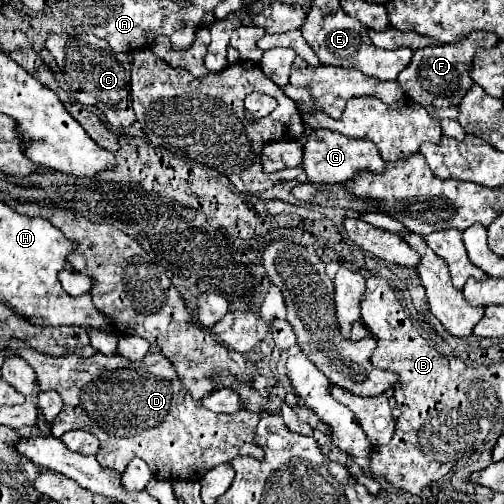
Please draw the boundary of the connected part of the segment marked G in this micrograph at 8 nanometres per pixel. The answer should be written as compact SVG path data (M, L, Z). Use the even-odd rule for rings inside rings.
M315 130L313 136L309 136L305 148L303 148L303 170L307 174L309 182L315 184L341 184L347 180L353 180L353 174L359 170L369 172L381 172L385 162L379 156L379 150L369 140L357 140L343 136L333 130Z

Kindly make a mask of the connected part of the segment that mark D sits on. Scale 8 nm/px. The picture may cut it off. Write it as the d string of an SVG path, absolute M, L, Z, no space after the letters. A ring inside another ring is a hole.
M11 340L7 346L15 356L23 358L37 374L37 384L41 392L55 390L65 406L59 412L57 420L51 426L53 436L61 436L69 430L85 430L99 438L101 448L95 454L99 464L103 468L111 468L115 472L125 472L127 462L137 456L151 468L153 476L157 480L201 480L203 474L207 474L211 468L223 462L231 462L235 456L253 456L261 458L263 452L257 448L253 440L255 426L259 422L259 414L241 410L235 414L215 414L207 408L201 408L197 400L189 396L181 388L181 382L177 380L177 374L173 370L173 364L161 354L161 352L149 352L143 360L131 362L119 354L115 356L101 356L93 354L91 358L79 358L79 356L45 356L35 352L31 346L27 346L21 340Z

